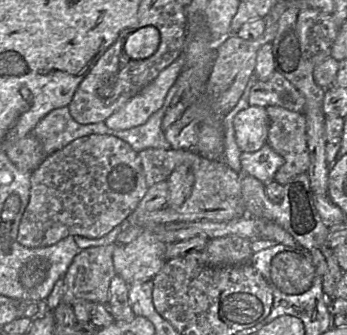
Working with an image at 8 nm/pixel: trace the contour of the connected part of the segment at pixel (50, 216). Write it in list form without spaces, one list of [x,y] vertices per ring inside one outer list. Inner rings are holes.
[[[106,134],[83,136],[48,154],[41,165],[32,172],[30,200],[18,226],[17,241],[27,248],[42,248],[53,245],[67,236],[101,238],[127,220],[148,188],[139,154],[127,142]]]

